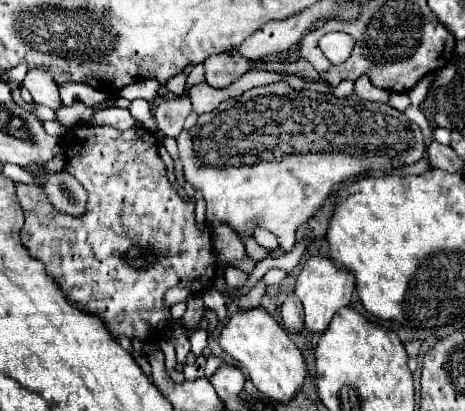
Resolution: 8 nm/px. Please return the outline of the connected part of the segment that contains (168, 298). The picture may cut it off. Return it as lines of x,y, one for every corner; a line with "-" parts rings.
173,287
166,291
164,295
164,304
170,308
178,302
185,301
189,295
190,292
188,289

